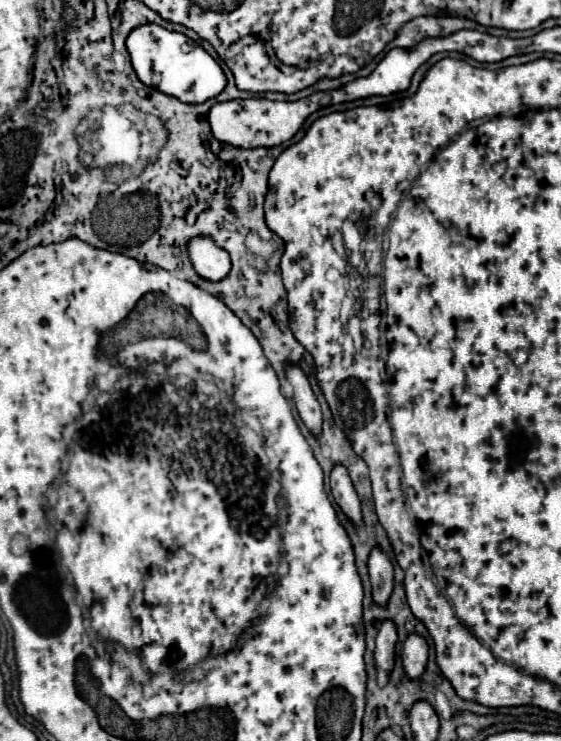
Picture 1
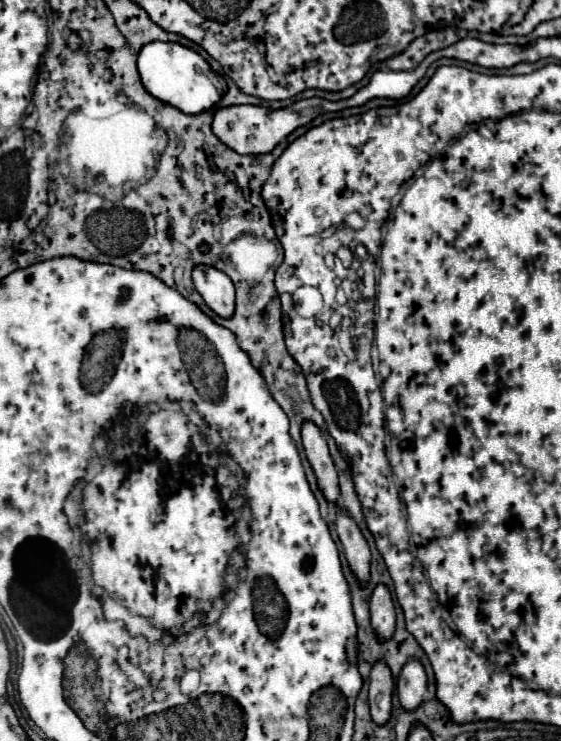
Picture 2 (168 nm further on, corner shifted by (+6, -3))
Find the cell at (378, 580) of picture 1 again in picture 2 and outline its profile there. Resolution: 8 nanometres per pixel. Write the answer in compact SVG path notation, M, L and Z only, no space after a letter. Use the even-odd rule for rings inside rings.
M379 583L373 589L369 609L371 609L371 625L377 631L377 635L381 635L381 639L387 639L389 635L393 635L395 611L393 611L391 593L383 583Z

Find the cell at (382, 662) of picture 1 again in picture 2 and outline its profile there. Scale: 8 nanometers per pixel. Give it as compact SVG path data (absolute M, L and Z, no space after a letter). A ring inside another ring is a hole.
M377 661L369 677L369 705L375 723L385 723L389 719L391 695L393 695L393 675L385 661Z

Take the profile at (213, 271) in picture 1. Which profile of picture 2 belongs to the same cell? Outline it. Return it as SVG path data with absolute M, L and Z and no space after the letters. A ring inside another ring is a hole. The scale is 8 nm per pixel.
M197 265L193 269L193 283L195 289L201 293L201 297L205 299L205 303L221 317L229 317L233 315L233 307L235 307L235 289L231 279L211 267L211 265Z

